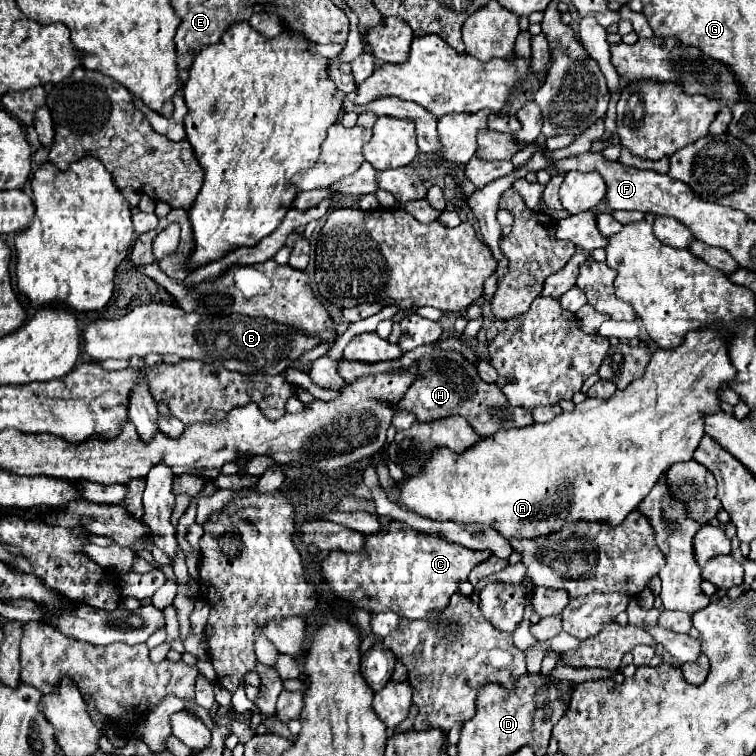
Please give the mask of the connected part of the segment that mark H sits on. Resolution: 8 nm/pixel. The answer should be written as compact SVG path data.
M438 342L430 346L418 346L410 352L404 352L398 360L390 362L350 362L346 358L338 360L338 374L344 378L346 384L362 378L362 376L376 376L390 370L408 370L412 364L418 364L418 378L402 396L400 402L392 408L394 412L410 412L420 422L434 422L448 416L464 416L468 424L474 428L476 434L482 438L494 436L498 430L510 428L524 428L534 424L532 412L526 408L512 408L506 396L498 390L496 384L486 384L476 372L476 366L470 366L462 354L454 354L454 350L442 350Z

